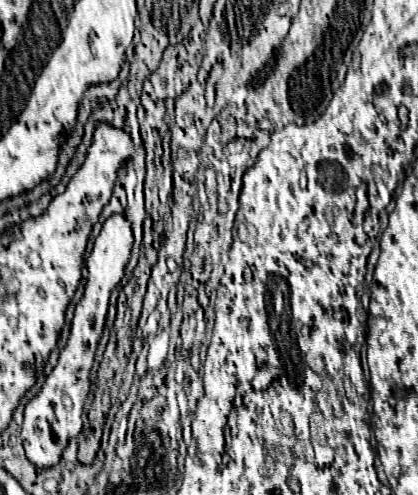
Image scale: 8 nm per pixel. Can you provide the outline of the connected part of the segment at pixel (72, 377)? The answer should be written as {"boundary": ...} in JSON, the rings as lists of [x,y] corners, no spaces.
{"boundary":[[[113,214],[101,228],[101,234],[95,239],[91,256],[87,258],[87,284],[81,302],[75,306],[75,316],[71,324],[71,336],[67,346],[61,350],[59,364],[47,376],[41,392],[25,406],[25,422],[21,430],[25,454],[29,460],[35,460],[39,468],[51,468],[61,460],[61,452],[67,446],[70,438],[77,436],[83,430],[83,404],[90,392],[90,372],[97,350],[97,342],[103,332],[105,314],[109,306],[111,290],[123,278],[125,264],[129,260],[133,246],[131,226],[125,216]]]}

